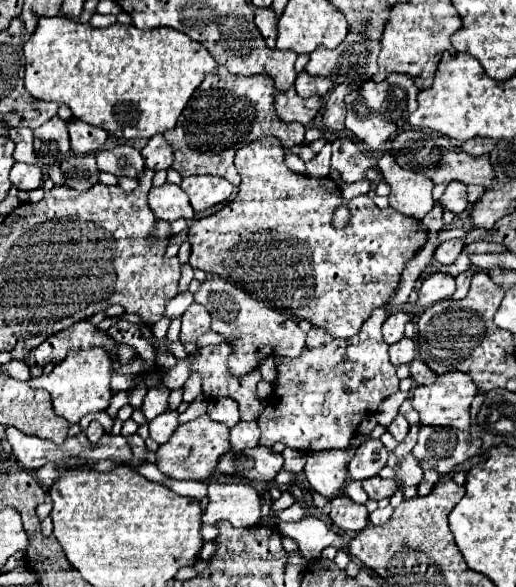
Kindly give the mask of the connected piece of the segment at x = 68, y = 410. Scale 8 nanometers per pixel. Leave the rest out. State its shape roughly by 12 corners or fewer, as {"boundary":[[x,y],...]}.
{"boundary":[[102,348],[70,352],[30,386],[78,424],[108,408],[112,360]]}

